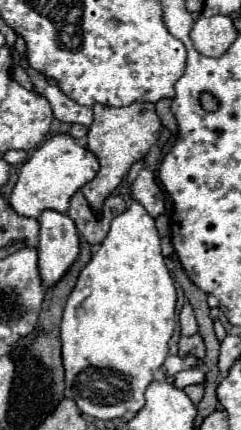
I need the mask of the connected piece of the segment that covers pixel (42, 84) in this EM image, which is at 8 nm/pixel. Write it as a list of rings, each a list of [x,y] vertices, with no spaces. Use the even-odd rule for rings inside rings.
[[[17,37],[17,53],[21,57],[21,65],[25,67],[25,71],[29,73],[33,85],[35,85],[35,91],[41,93],[43,97],[47,97],[47,101],[51,103],[51,109],[53,109],[53,115],[59,119],[59,121],[65,121],[65,123],[81,123],[81,125],[89,125],[93,121],[93,111],[91,107],[85,107],[85,105],[79,105],[75,103],[73,99],[69,99],[59,87],[55,85],[49,85],[47,79],[39,73],[39,71],[33,71],[29,69],[27,61],[25,61],[25,41],[21,37]]]

